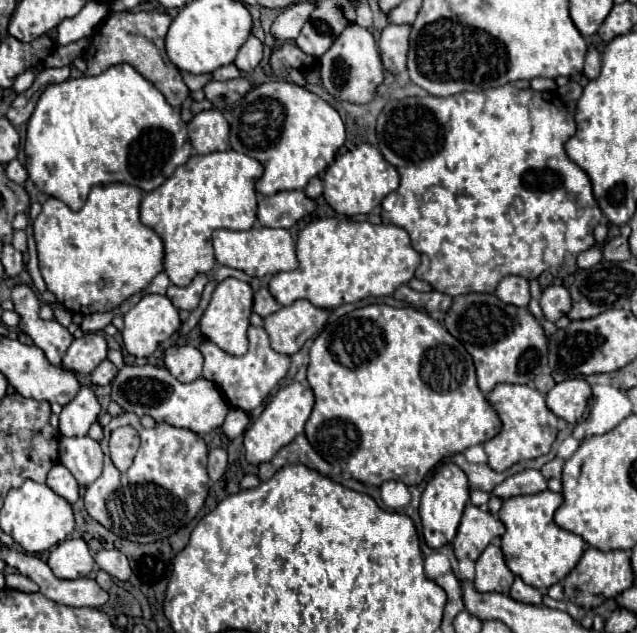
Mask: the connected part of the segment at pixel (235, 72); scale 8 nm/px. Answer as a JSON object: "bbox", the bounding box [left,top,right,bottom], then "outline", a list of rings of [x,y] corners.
{"bbox":[213,63,241,81],"outline":[[[231,63],[231,65],[219,67],[219,69],[213,73],[213,79],[215,79],[215,81],[227,81],[227,79],[237,79],[239,75],[241,75],[241,71]]]}

